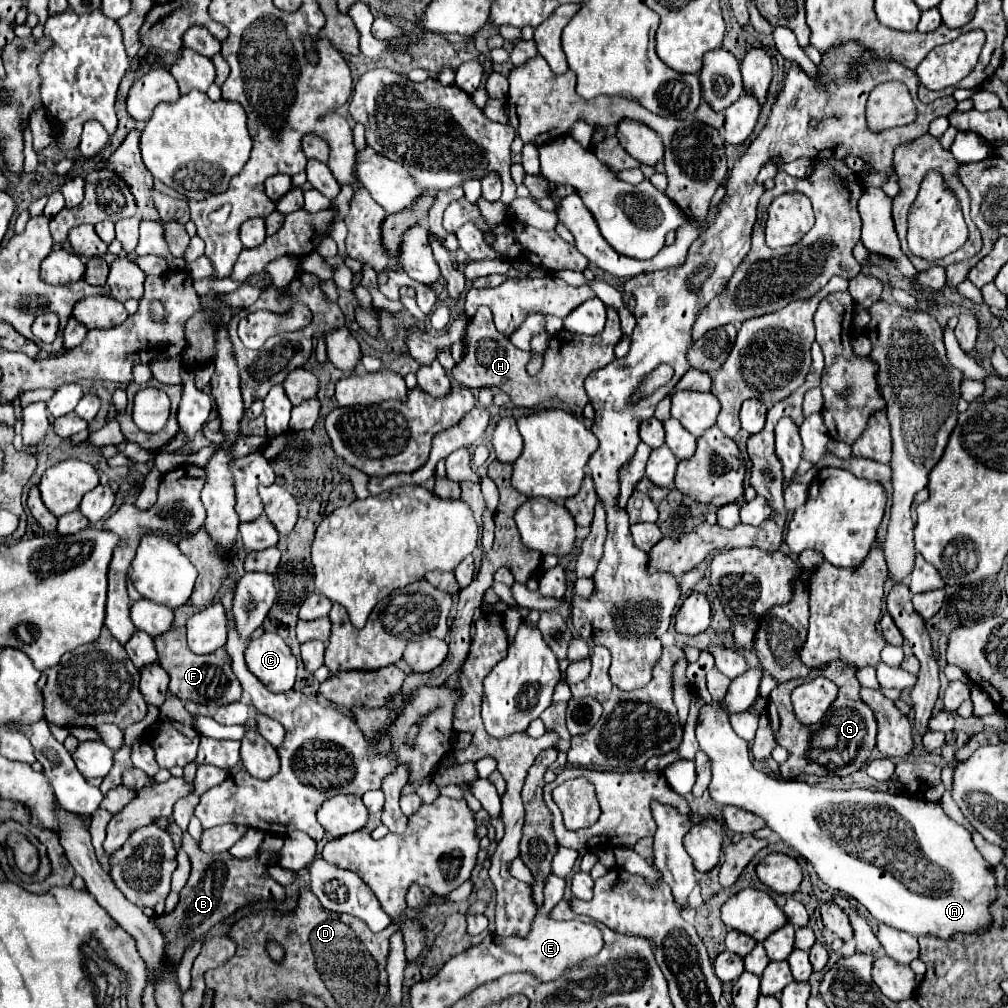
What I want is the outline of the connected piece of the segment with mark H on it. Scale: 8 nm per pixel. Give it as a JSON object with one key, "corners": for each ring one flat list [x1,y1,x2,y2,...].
{"corners":[[479,307,475,317,469,321,465,331,465,357,453,367,453,379,469,389,479,387,497,387,503,393,507,393,517,407,539,407,545,401,561,401,565,403,573,413,581,415,583,407,589,403,589,397,585,393,583,381,589,373,593,373,599,367,605,367,613,361,613,347,621,339,621,327,619,327,619,315,613,307,607,309,607,325,601,335,587,337,587,335,575,335,569,331,561,331,551,337,551,345,547,351,547,359,543,365,543,371,535,377,527,375,525,365,529,363,529,353,517,349,509,337,499,335,489,307]]}

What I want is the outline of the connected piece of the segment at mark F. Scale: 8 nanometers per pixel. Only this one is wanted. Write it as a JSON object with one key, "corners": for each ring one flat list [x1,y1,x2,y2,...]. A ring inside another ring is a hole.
{"corners":[[173,627,165,635,155,639,155,647,159,653,159,665,169,675,169,693,183,699,183,701,195,701,209,707,221,707,233,701,241,699,241,683,235,679,235,673,231,669,231,659,225,649,217,649,209,655,195,655,187,647,185,639,185,627,177,629]]}

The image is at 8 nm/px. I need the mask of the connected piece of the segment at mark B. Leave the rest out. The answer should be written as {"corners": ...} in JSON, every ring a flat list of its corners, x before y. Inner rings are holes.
{"corners":[[189,833,183,835,183,849,191,857,191,877,179,893,181,899,177,907,167,917,157,919,161,931,165,931,165,953,171,965,179,965,183,951,191,947,195,939,205,937,215,923,223,921,239,907,259,899,285,899,283,887,269,877,267,867,263,863,259,867,259,859,235,859,227,851,203,853,201,849,195,849,195,839]]}

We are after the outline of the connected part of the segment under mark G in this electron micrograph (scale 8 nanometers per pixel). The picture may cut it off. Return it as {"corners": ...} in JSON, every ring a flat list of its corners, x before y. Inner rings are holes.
{"corners":[[839,659,829,663,827,669,813,670,806,679,793,679,789,683,777,685,771,691,769,701,777,709,779,721,781,721,779,731,777,731,777,743,789,751,787,761,779,765,783,779,795,779,801,775,839,775,839,777,845,777,845,775,859,771,867,763,867,759,875,747,877,719,875,719,871,707,861,699,859,691,861,691,861,685,855,679,855,669,849,665,843,665],[819,675,837,683,839,695,831,703,825,717,811,727,811,725,803,725,795,717,793,705,791,705,791,691],[825,751,827,751,827,757,825,757]]}

